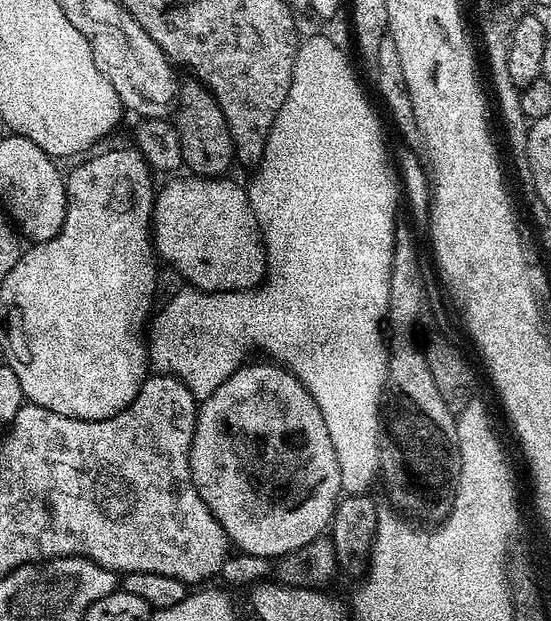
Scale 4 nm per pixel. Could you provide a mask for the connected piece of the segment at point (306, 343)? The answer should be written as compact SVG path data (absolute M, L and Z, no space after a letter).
M309 36L300 41L297 46L297 57L293 67L293 81L289 87L289 96L283 102L279 114L269 131L265 149L261 155L261 163L256 165L253 181L247 184L251 210L261 226L261 234L265 242L267 257L267 279L256 290L244 292L202 292L200 290L182 290L171 298L156 313L155 323L151 328L151 339L147 344L147 360L153 364L158 373L176 376L184 382L194 400L203 402L231 374L243 367L250 359L253 351L262 352L262 357L276 362L282 368L288 368L293 377L307 389L311 398L319 406L323 414L323 422L327 422L327 434L331 434L331 446L335 446L335 454L339 458L339 478L342 493L359 496L370 491L373 483L378 483L381 470L381 441L379 433L383 424L379 417L383 412L383 393L387 388L389 374L389 349L387 336L383 331L386 323L386 312L389 302L389 287L391 286L392 256L394 250L394 233L399 227L397 221L397 194L399 198L399 176L391 163L391 156L385 153L385 136L381 133L381 124L373 113L367 97L361 93L361 84L345 57L345 52L333 40L325 36Z

